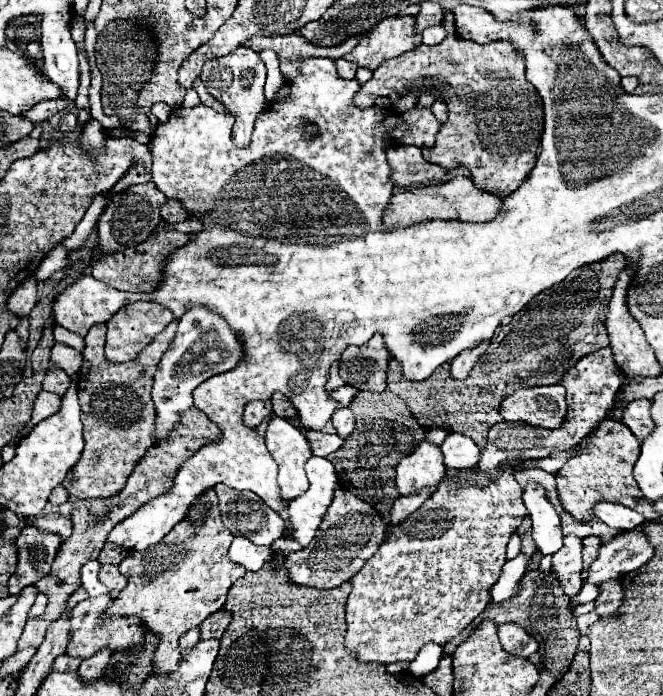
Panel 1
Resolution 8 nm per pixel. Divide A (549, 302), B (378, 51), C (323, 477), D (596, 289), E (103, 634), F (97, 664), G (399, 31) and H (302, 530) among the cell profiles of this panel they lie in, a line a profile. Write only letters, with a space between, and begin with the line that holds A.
A D
B G
C H
E
F

